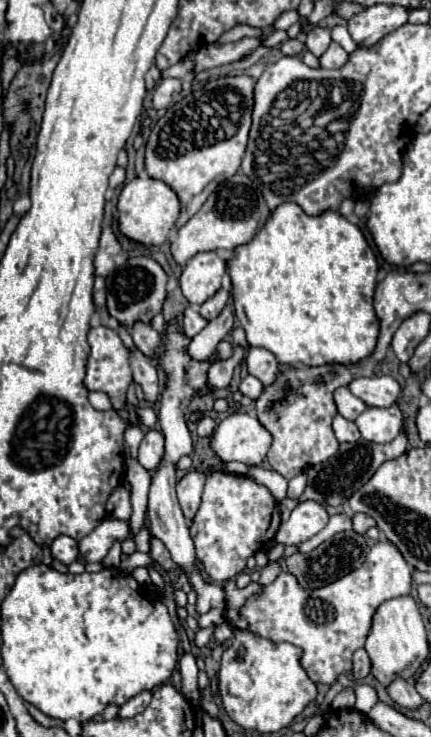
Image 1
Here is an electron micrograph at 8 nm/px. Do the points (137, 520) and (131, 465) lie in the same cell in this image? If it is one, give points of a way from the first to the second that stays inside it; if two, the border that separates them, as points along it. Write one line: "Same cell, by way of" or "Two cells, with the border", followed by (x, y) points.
Same cell, by way of (138, 517)

